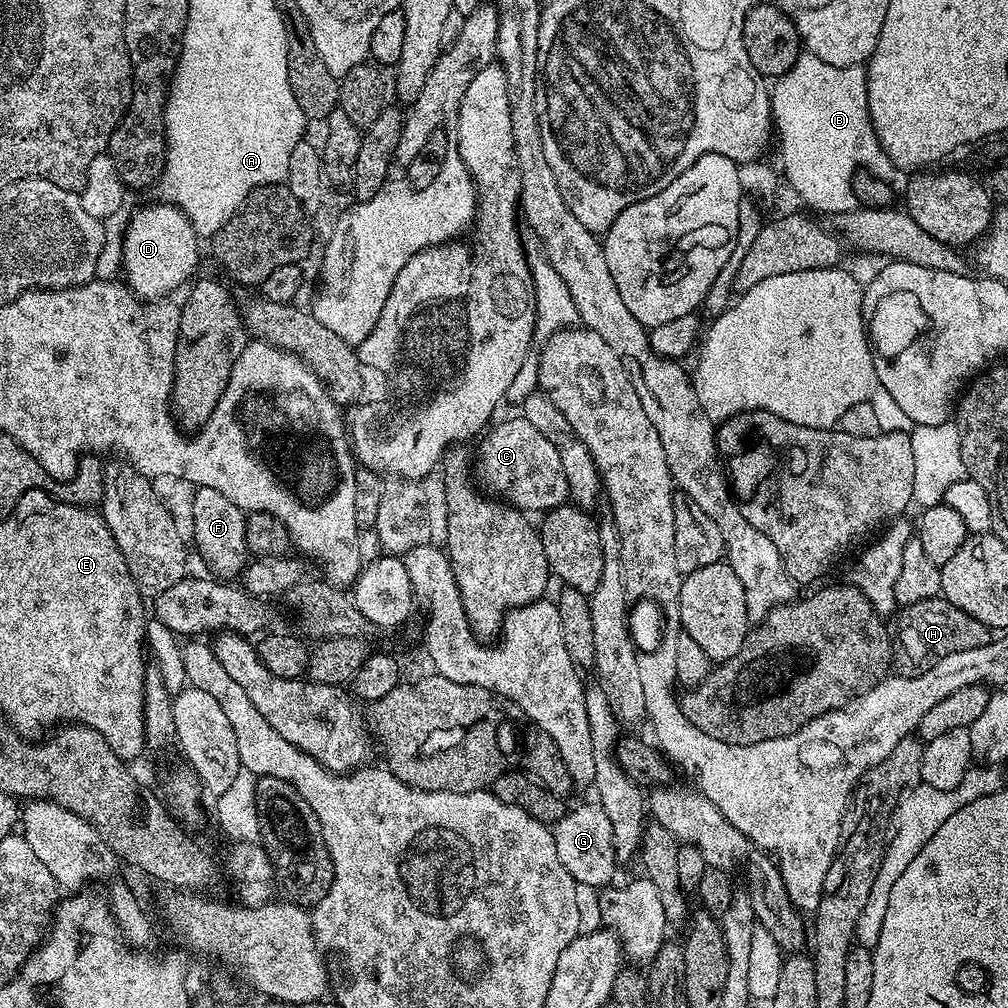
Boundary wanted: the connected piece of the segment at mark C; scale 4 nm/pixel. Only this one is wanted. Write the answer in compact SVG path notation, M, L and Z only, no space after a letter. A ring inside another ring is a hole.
M523 418L516 420L504 420L501 424L493 423L491 427L483 433L479 441L480 449L474 452L474 464L480 467L480 476L493 488L491 491L504 492L503 499L514 508L519 508L525 514L543 514L551 512L552 509L561 507L568 500L568 483L566 474L562 474L562 458L558 458L558 450L546 434L542 434L530 422Z

